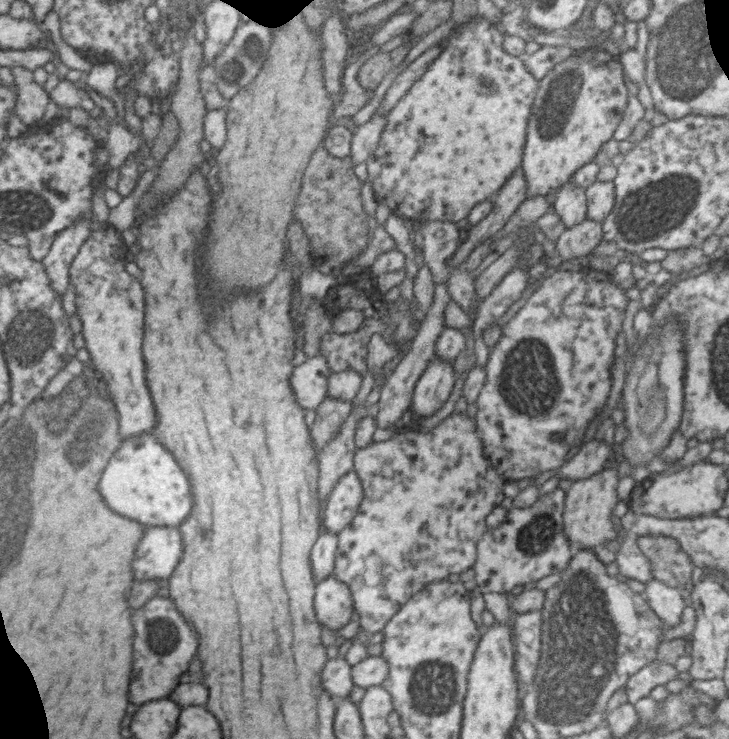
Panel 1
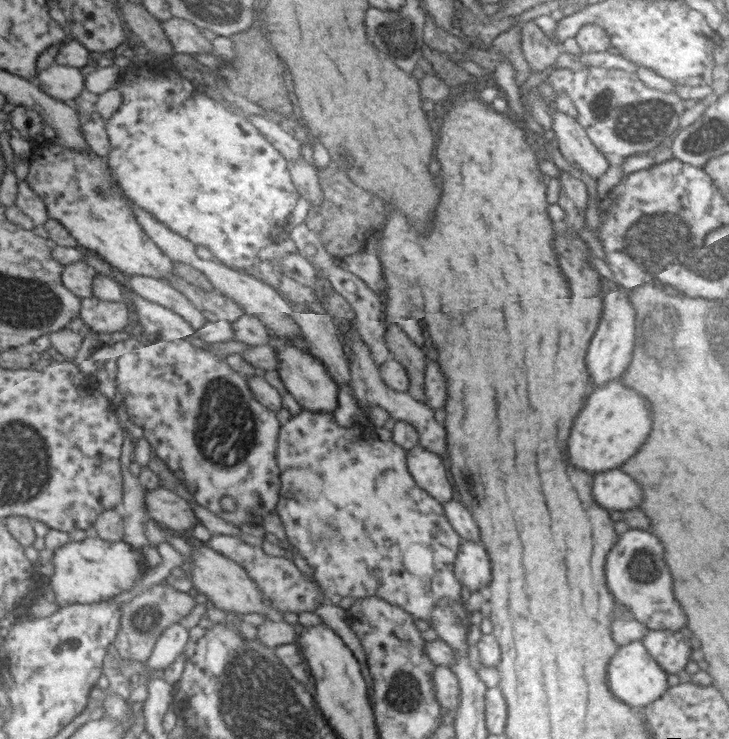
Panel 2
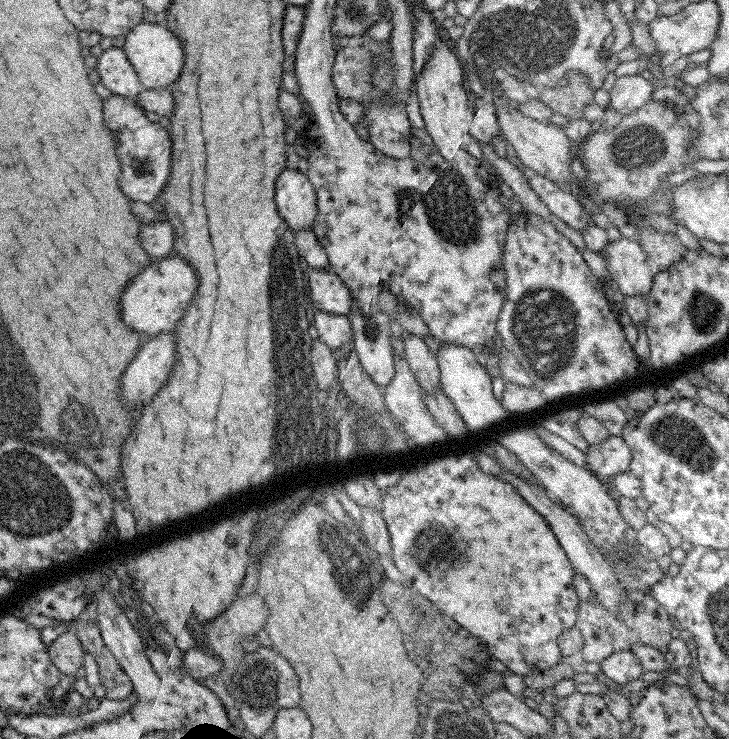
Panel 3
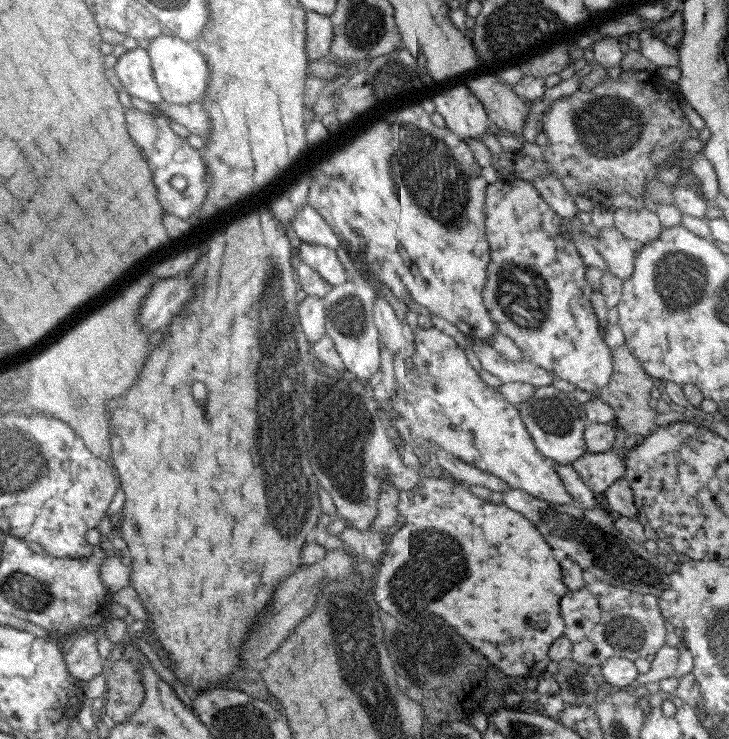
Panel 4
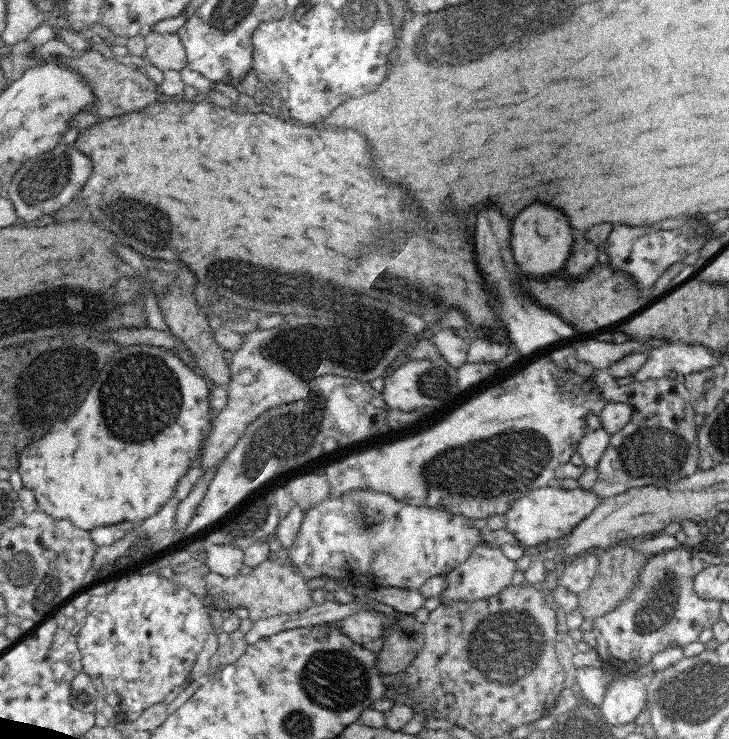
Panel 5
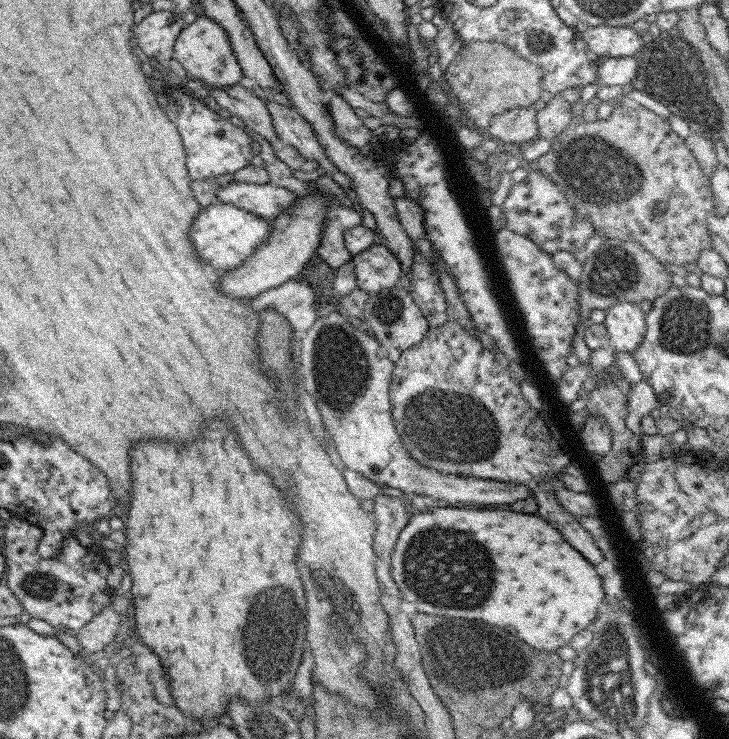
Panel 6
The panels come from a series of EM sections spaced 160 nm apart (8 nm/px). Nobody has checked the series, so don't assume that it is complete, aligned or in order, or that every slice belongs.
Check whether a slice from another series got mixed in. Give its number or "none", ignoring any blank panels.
none

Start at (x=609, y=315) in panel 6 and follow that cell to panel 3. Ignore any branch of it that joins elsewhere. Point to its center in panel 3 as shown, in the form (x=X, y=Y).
(x=627, y=266)

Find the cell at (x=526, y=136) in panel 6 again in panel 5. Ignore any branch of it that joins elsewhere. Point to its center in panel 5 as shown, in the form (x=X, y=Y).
(x=576, y=575)

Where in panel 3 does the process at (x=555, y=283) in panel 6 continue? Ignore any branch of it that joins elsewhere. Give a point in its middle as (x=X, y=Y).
(x=557, y=323)

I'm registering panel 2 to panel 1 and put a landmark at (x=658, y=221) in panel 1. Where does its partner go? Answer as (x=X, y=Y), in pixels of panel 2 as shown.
(x=23, y=311)

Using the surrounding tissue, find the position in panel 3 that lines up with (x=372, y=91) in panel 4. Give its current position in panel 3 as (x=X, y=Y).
(x=351, y=74)

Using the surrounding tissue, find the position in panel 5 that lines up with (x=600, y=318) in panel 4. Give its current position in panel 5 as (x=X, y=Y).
(x=325, y=584)

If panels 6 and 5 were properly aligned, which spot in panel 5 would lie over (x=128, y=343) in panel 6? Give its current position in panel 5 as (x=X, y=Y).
(x=447, y=164)

